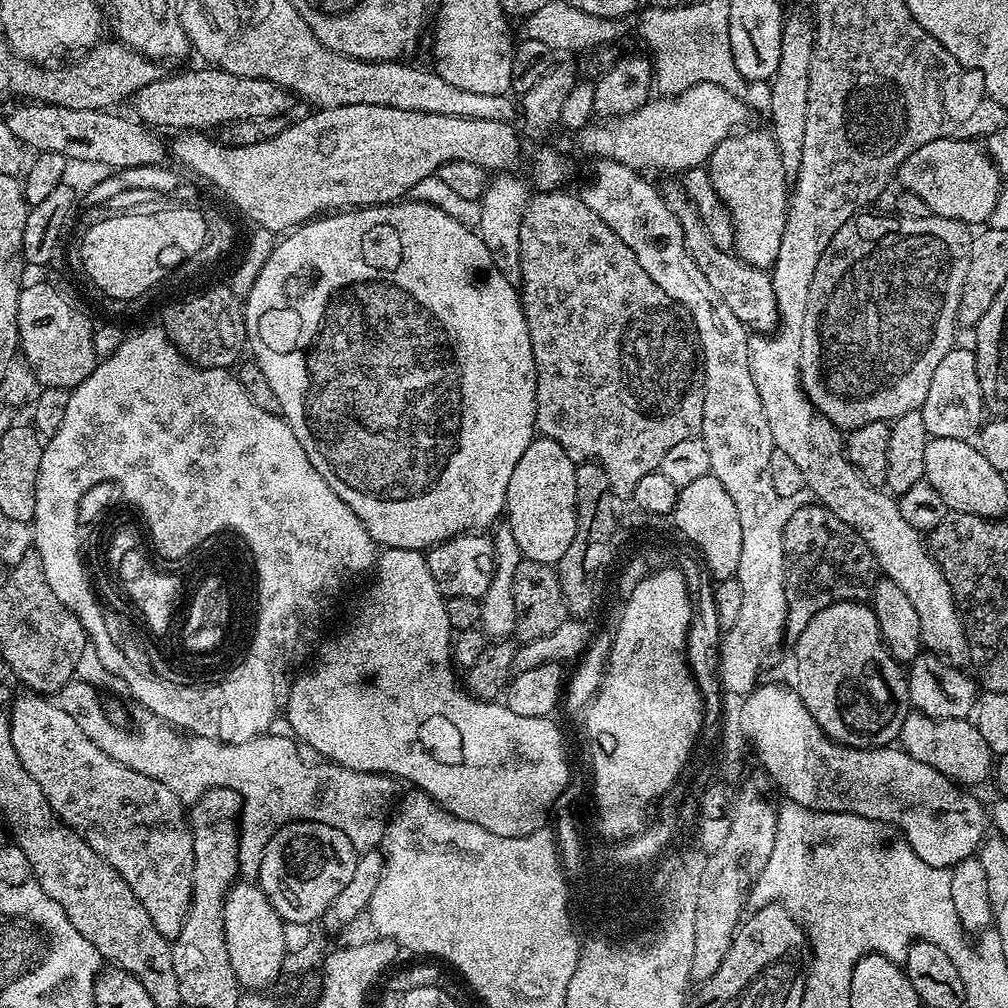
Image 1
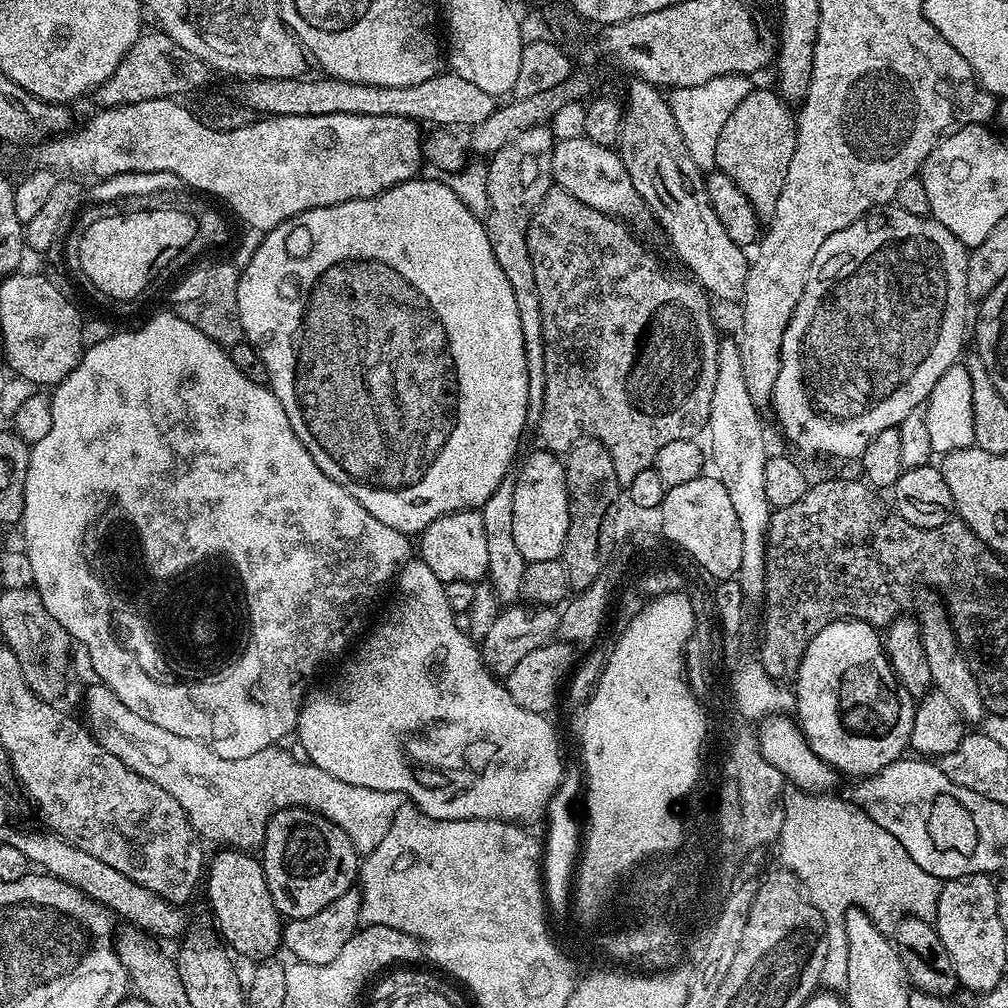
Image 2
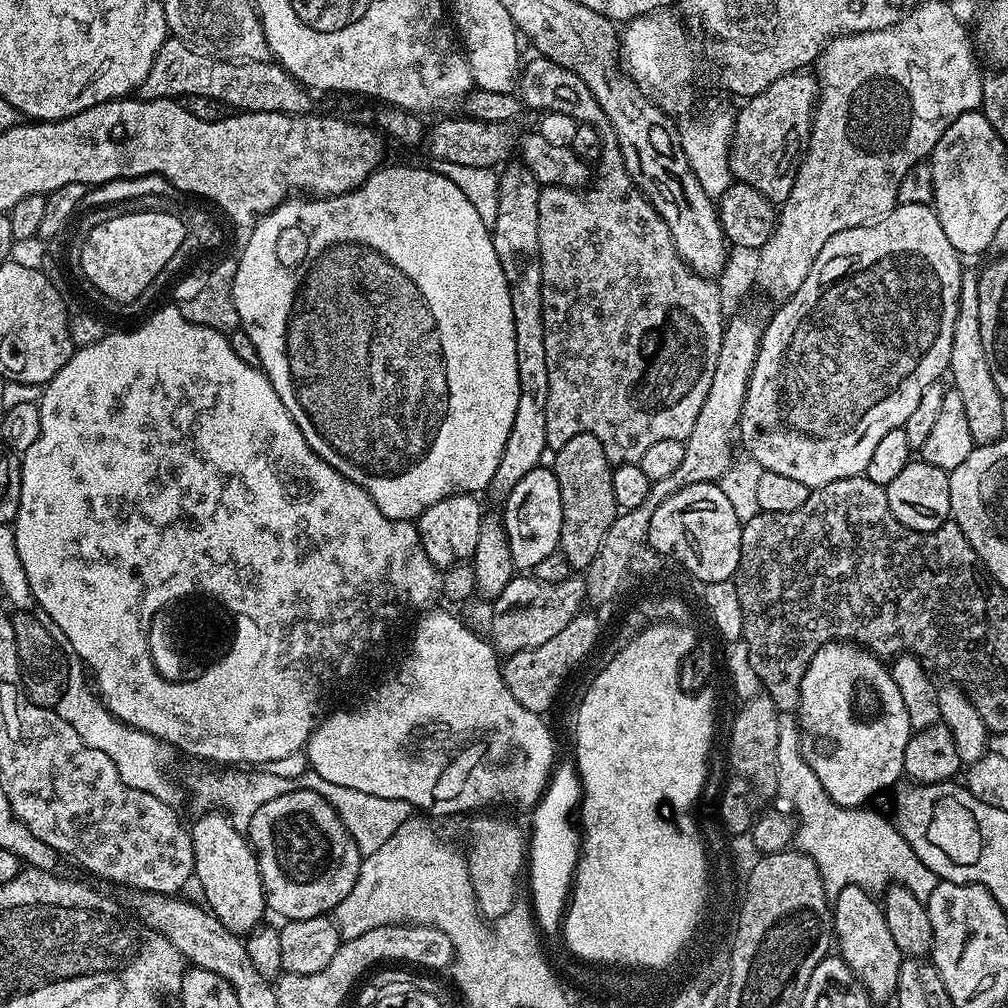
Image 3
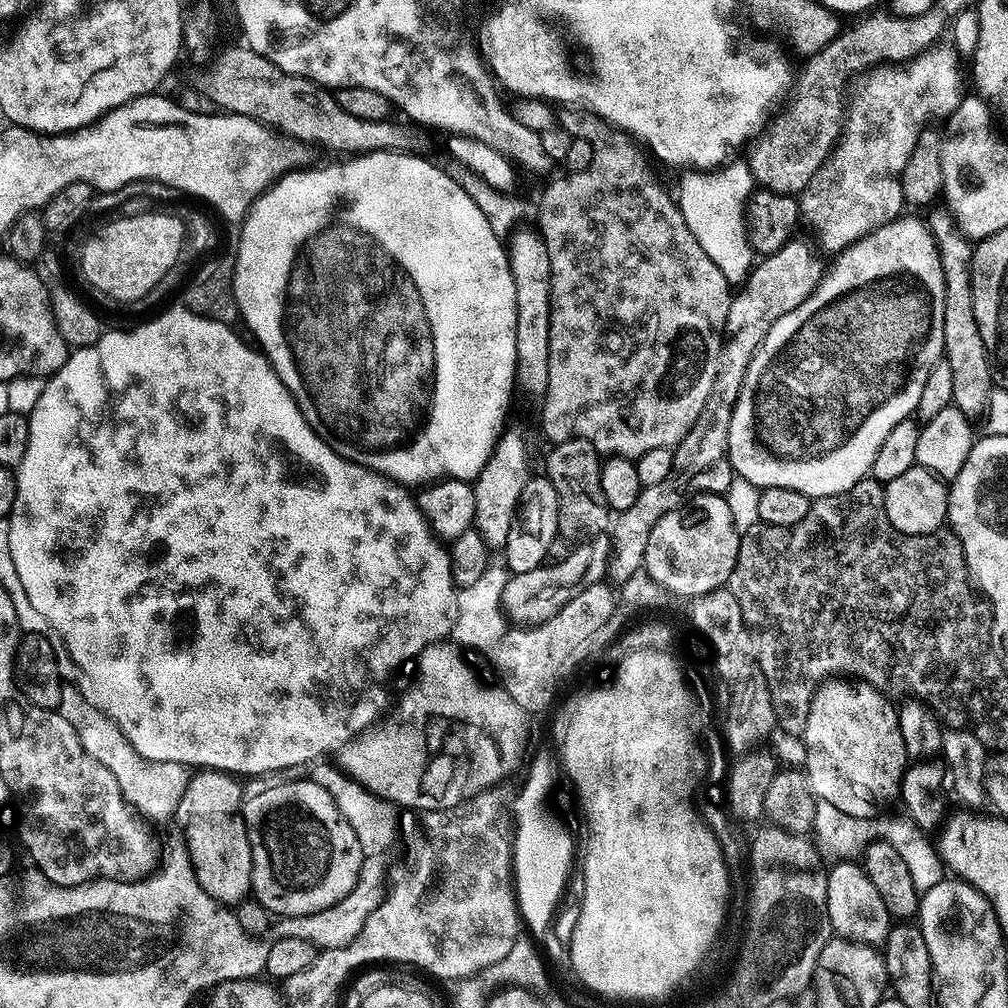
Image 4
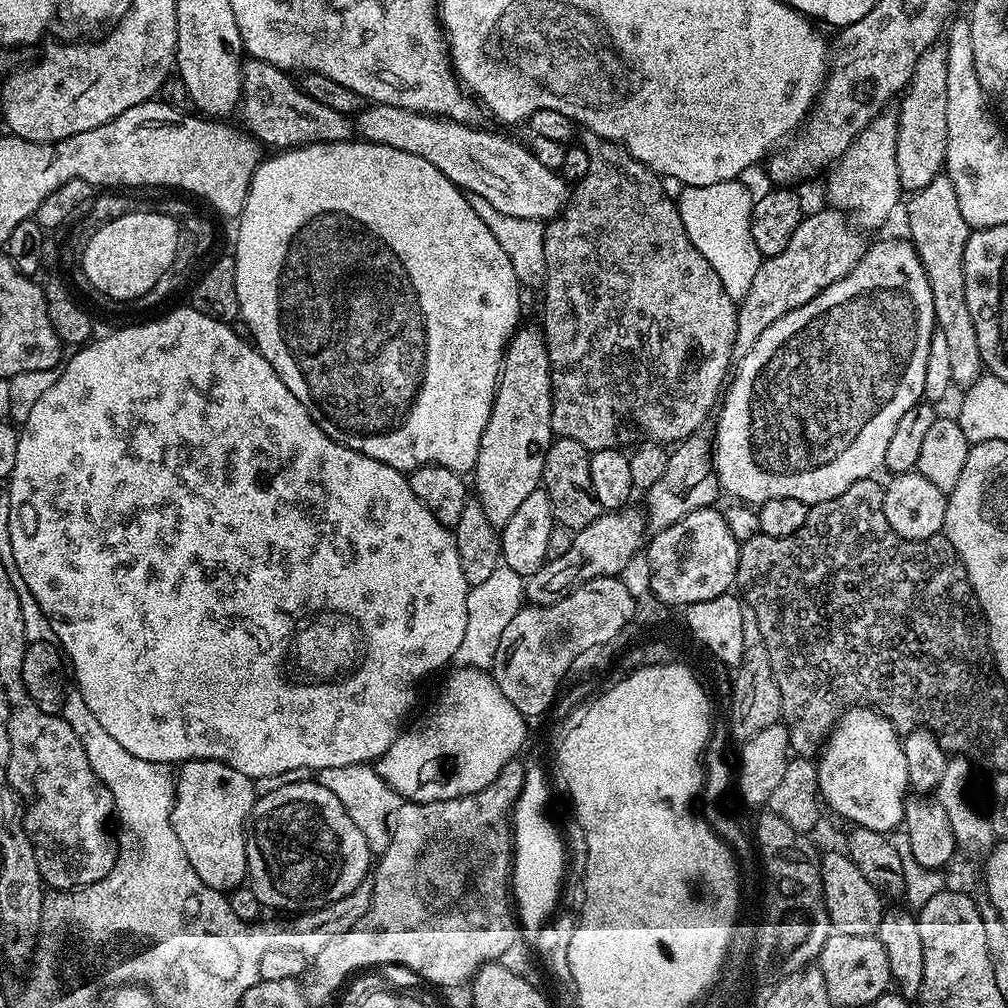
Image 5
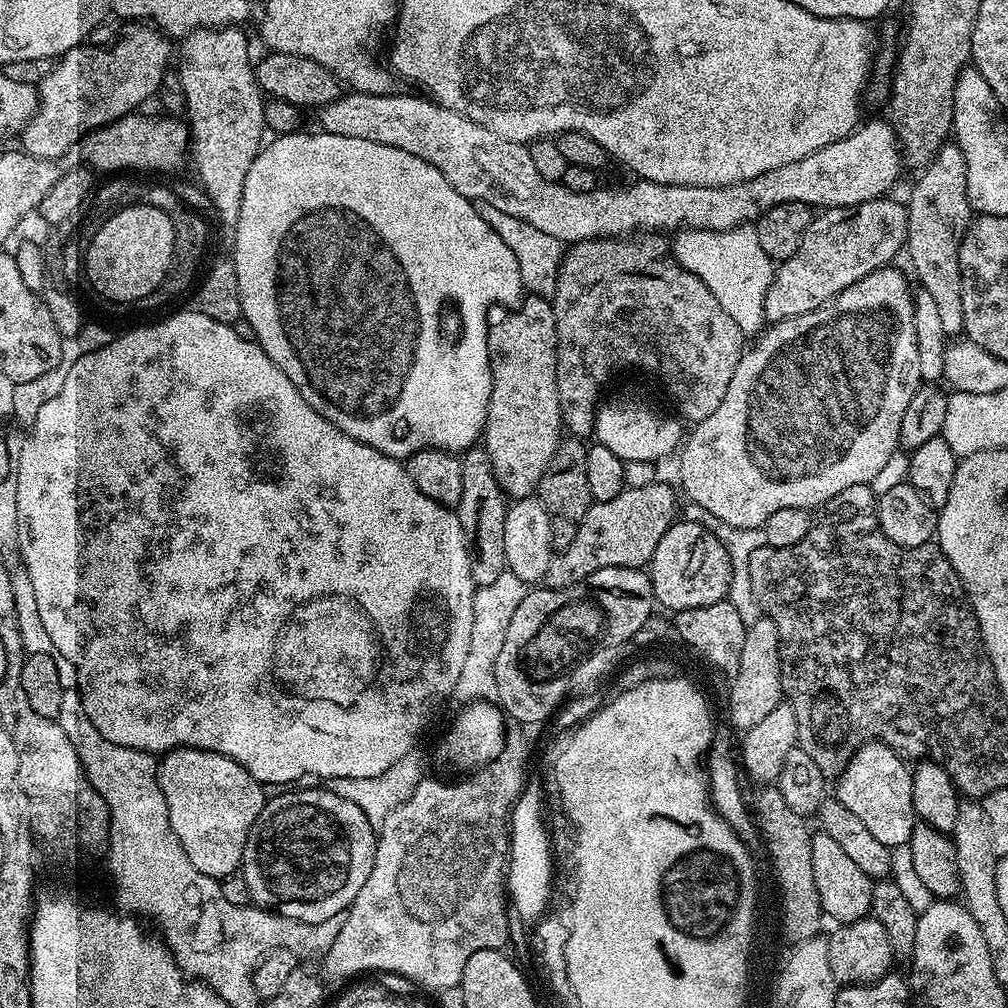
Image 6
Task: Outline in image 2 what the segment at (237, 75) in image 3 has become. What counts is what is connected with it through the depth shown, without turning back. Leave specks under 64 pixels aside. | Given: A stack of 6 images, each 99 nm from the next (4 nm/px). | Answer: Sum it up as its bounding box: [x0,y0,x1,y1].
[94,30,210,108]

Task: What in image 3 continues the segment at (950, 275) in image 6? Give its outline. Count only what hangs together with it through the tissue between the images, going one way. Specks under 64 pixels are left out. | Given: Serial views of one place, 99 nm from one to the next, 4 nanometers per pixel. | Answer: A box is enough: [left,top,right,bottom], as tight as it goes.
[947,271,1006,445]

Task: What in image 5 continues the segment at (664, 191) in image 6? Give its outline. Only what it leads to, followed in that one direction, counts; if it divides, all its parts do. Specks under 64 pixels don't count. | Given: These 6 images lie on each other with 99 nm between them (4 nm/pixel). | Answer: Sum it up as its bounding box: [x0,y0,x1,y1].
[354,103,570,222]

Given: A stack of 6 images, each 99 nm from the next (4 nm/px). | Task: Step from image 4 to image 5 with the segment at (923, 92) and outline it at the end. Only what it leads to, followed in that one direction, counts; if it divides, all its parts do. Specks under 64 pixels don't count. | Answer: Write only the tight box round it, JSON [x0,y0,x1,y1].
[827,115,902,230]

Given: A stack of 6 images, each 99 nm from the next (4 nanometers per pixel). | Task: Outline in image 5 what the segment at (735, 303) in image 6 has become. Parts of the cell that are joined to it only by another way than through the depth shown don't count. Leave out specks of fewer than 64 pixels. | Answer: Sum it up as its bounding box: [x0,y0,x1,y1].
[679,180,762,302]

